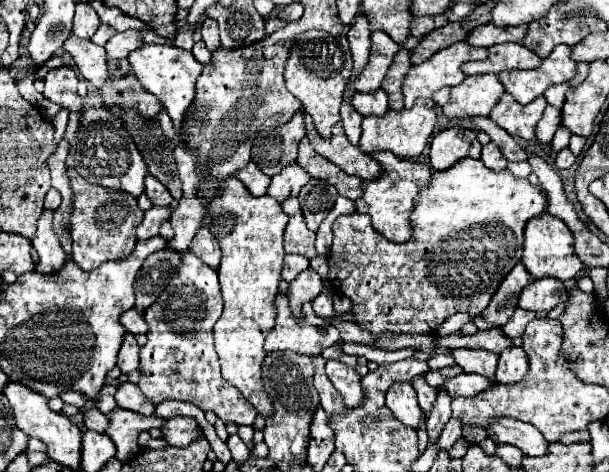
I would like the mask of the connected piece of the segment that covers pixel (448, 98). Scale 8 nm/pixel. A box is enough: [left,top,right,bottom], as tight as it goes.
[432,75,504,119]

